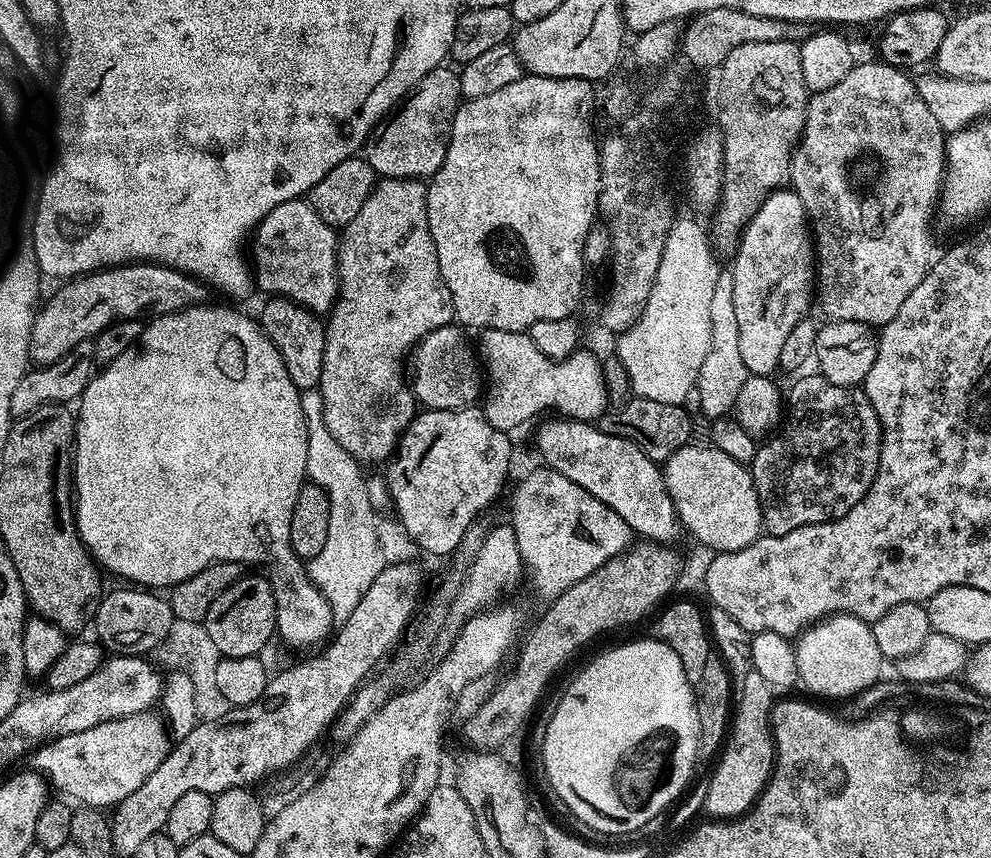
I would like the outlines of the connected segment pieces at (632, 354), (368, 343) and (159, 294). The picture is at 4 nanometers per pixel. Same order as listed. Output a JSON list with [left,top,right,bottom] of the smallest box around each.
[[614,219,722,404],[318,179,454,465],[28,262,209,366]]

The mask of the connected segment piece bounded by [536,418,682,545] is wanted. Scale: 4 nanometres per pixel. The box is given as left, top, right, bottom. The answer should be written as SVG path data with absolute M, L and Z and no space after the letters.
M557 418L540 432L536 446L547 467L578 482L582 490L594 494L598 502L610 506L621 516L637 537L648 542L671 545L682 536L682 525L676 517L674 502L666 490L661 465L652 460L634 442L606 434L595 423L586 420Z

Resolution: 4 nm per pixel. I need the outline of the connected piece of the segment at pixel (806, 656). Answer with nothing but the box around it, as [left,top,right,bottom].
[794,612,886,702]

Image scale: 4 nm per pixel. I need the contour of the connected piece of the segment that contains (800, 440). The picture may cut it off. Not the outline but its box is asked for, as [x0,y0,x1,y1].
[750,375,880,536]

